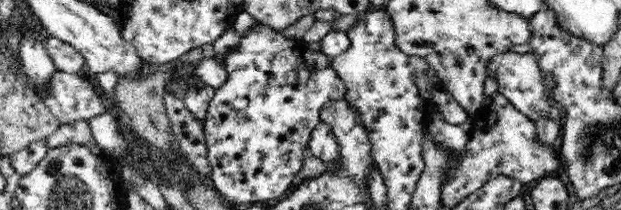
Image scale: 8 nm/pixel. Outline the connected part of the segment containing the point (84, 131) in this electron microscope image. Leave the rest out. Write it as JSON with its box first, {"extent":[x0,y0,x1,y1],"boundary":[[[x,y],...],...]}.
{"extent":[46,120,109,154],"boundary":[[[88,120],[60,124],[57,131],[47,138],[46,143],[49,149],[76,143],[78,145],[90,146],[95,153],[109,154],[108,151],[103,151],[93,139]]]}

